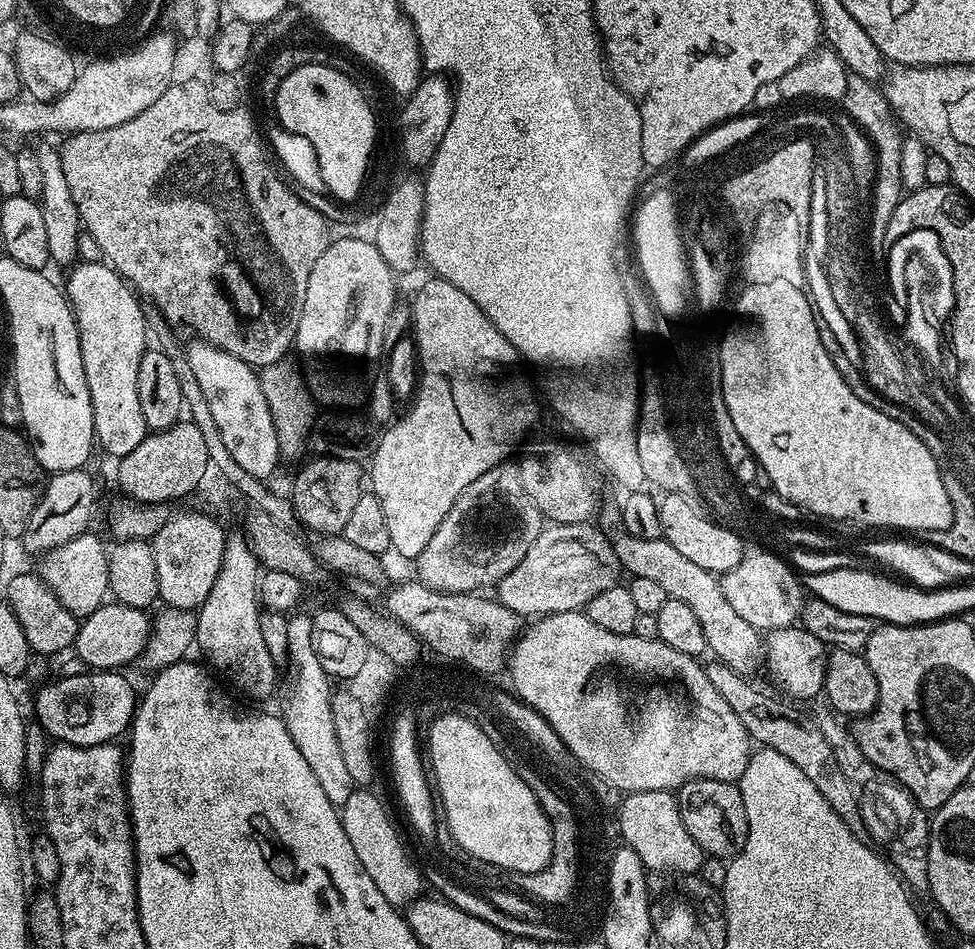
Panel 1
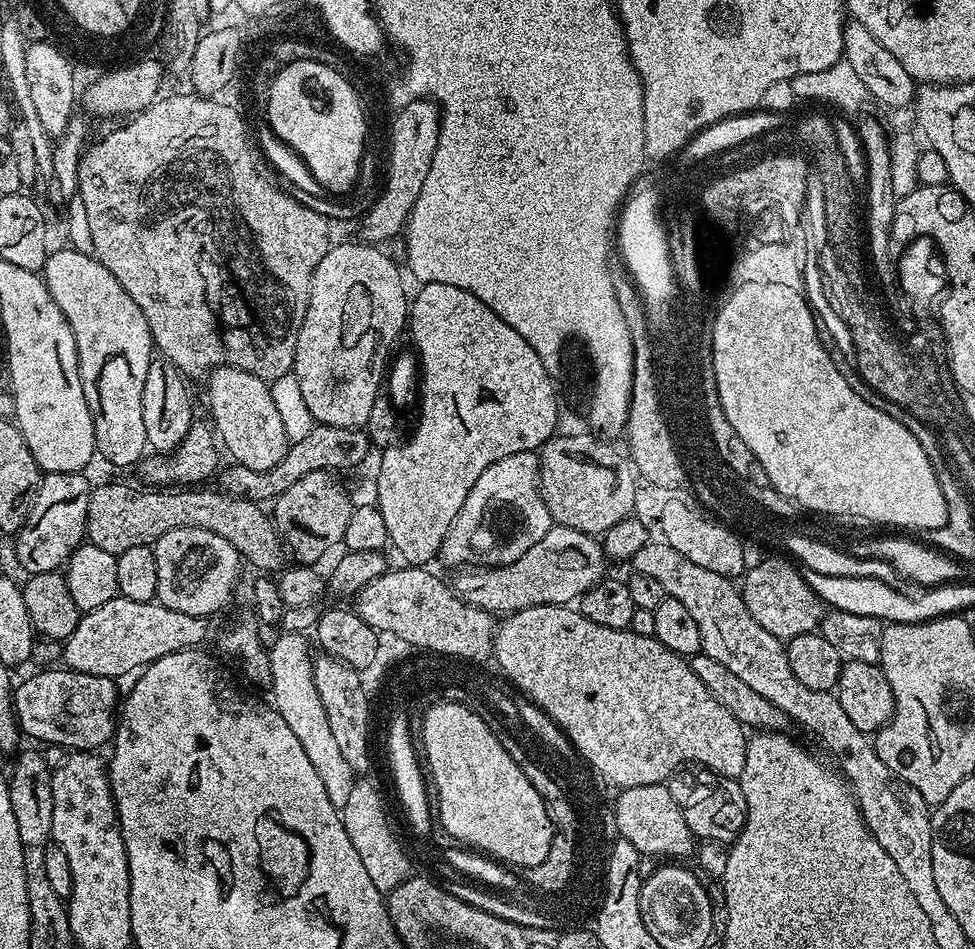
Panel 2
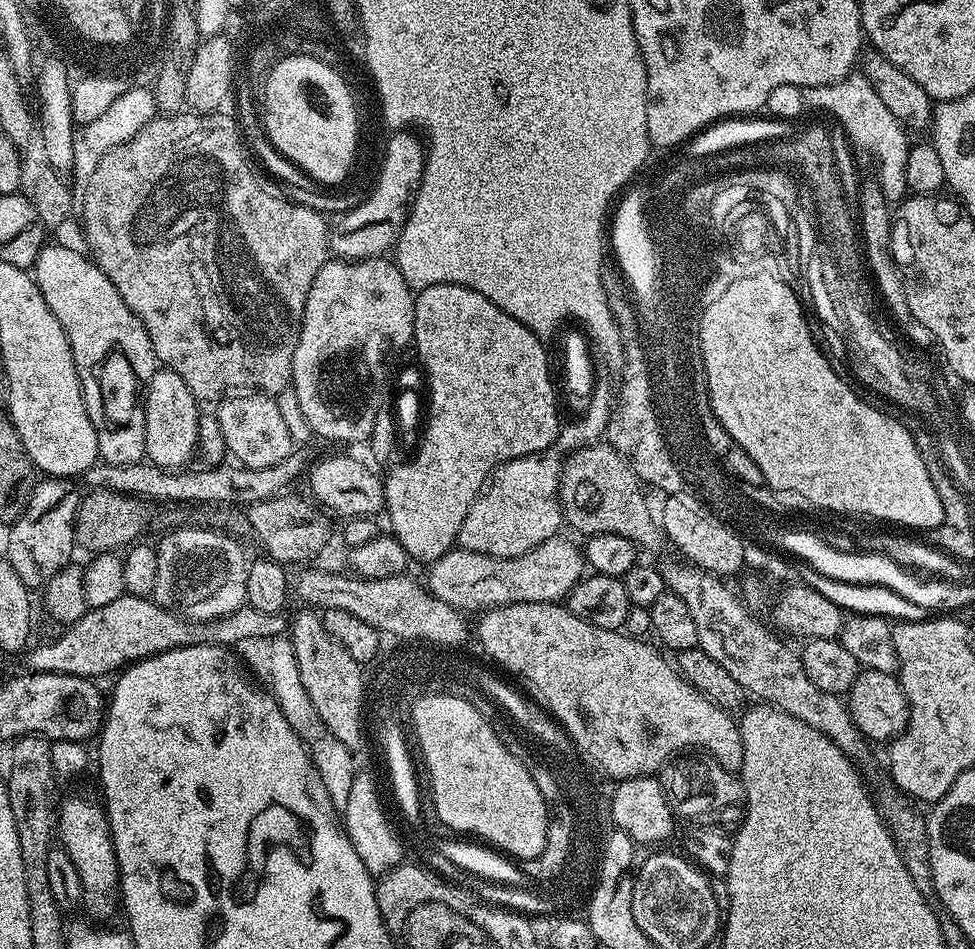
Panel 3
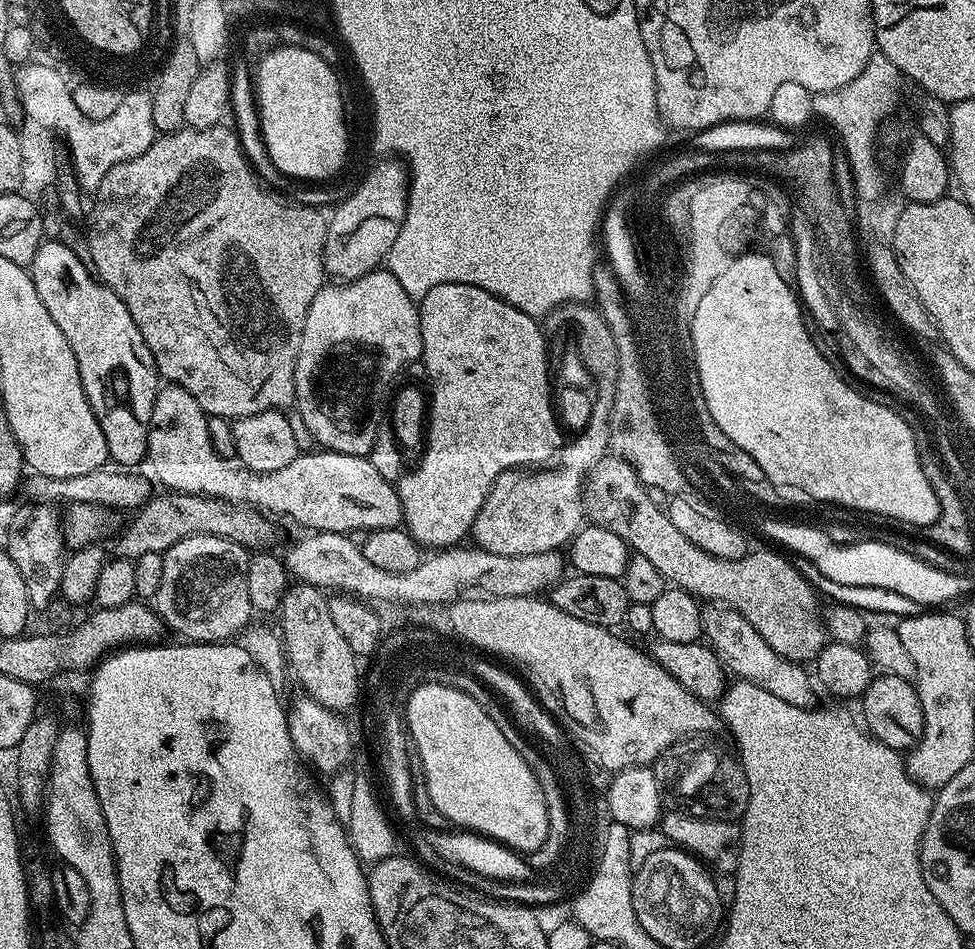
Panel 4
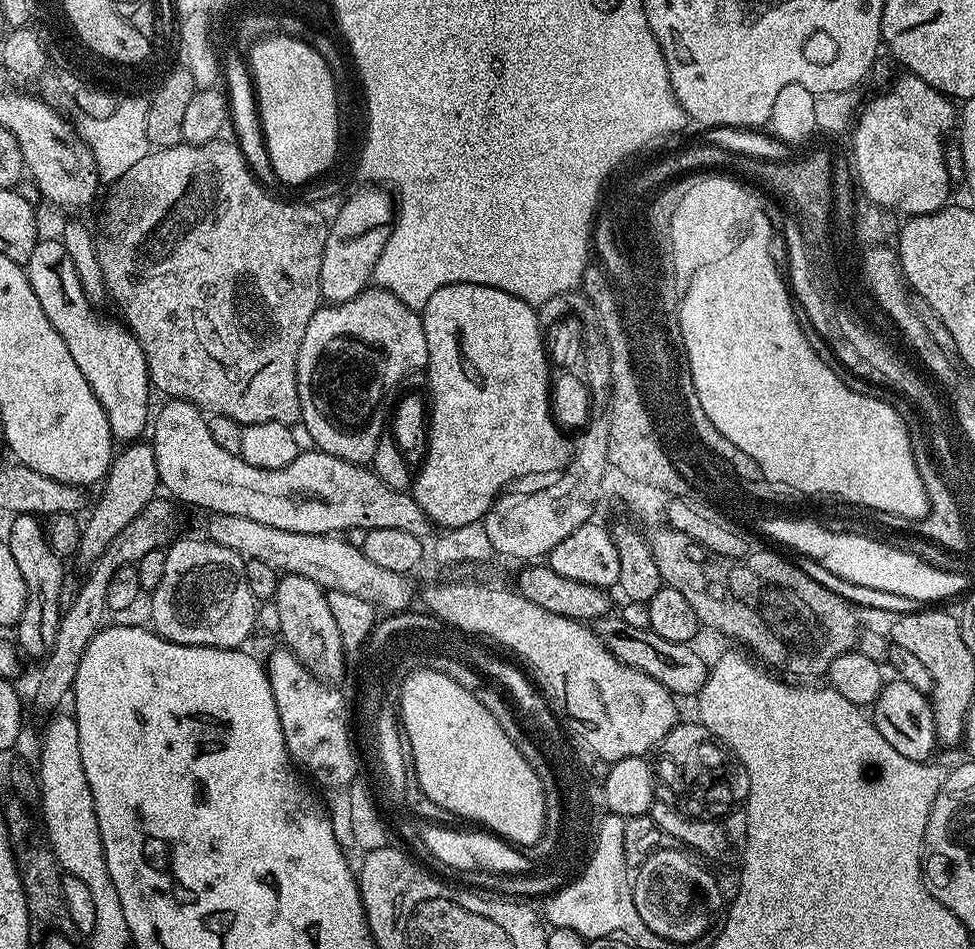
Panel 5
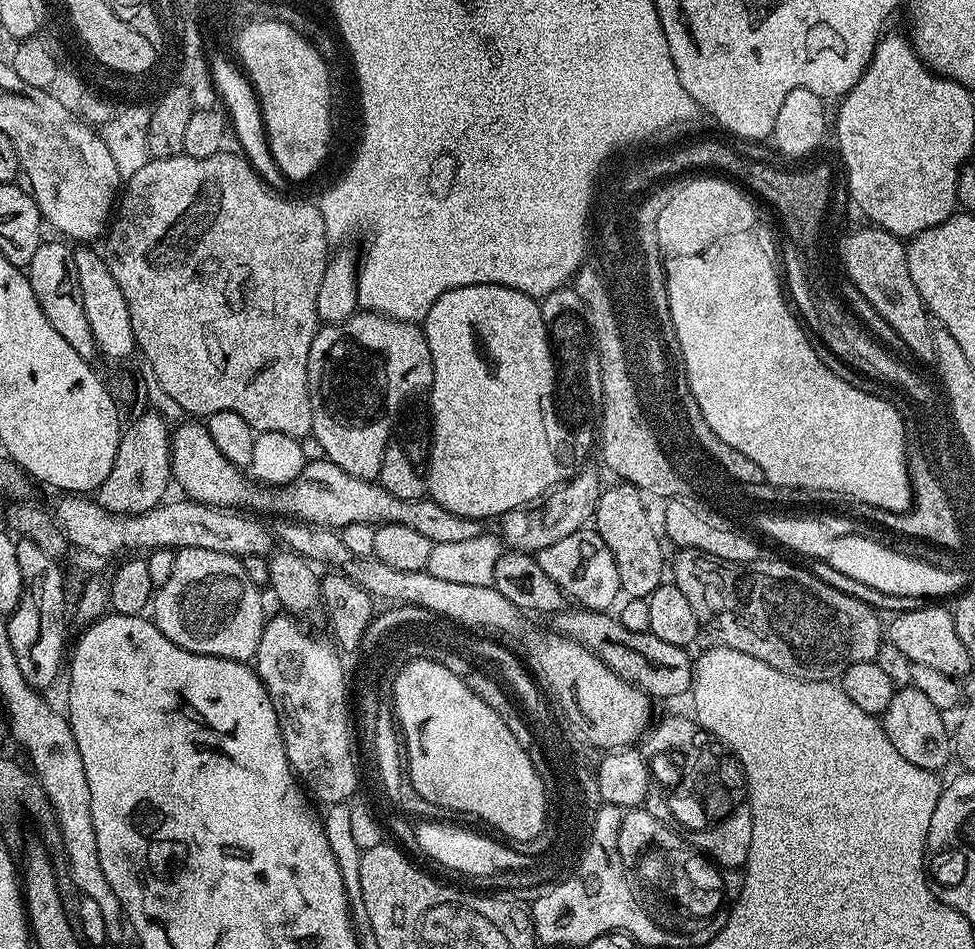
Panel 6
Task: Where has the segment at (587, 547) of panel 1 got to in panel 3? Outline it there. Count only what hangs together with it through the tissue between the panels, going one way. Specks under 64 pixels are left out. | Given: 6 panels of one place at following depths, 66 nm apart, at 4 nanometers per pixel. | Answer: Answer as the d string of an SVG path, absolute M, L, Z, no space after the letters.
M557 534L546 542L534 546L534 550L514 558L494 558L490 554L478 554L456 546L452 551L442 554L442 558L432 561L427 572L426 587L434 594L434 598L471 614L475 608L487 610L518 602L551 604L563 601L567 597L568 591L586 575L586 557L584 549L579 543L576 545L574 541L567 540L564 534Z

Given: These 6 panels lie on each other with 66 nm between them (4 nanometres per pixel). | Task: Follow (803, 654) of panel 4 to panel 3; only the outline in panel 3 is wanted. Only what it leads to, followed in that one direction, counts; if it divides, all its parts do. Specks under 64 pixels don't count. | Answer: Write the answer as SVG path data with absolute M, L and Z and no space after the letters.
M607 442L590 444L571 453L560 470L558 499L567 527L577 528L585 537L618 534L630 538L641 549L658 547L662 533L643 491L632 465Z

